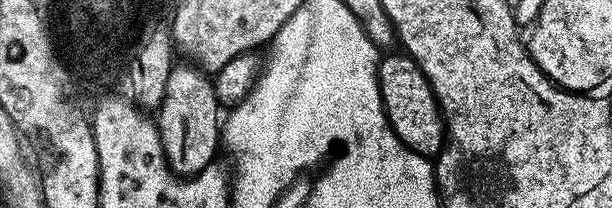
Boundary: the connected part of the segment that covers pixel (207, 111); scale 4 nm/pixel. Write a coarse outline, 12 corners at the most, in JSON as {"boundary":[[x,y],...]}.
{"boundary":[[192,63],[166,79],[158,110],[164,154],[178,177],[217,160],[222,106]]}

